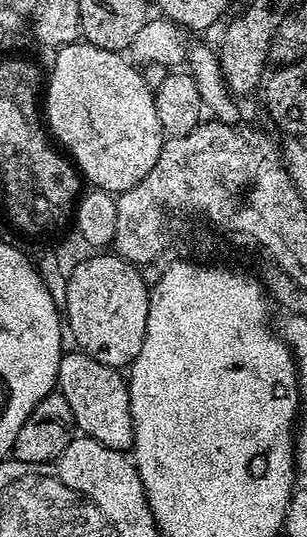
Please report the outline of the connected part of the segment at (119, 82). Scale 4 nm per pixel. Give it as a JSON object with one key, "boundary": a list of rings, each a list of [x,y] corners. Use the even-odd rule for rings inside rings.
{"boundary":[[[79,40],[67,46],[57,47],[55,54],[58,55],[54,58],[54,67],[51,68],[50,74],[48,70],[48,81],[44,86],[44,121],[49,133],[56,139],[57,145],[69,155],[75,167],[80,171],[81,177],[91,187],[107,191],[115,196],[123,194],[125,190],[131,190],[136,184],[140,184],[140,180],[144,180],[144,176],[148,176],[148,172],[152,172],[152,164],[156,164],[156,156],[160,156],[160,148],[164,141],[160,116],[156,116],[154,91],[148,88],[148,84],[144,84],[141,69],[129,57],[123,56],[117,50],[96,48],[90,42]]]}

